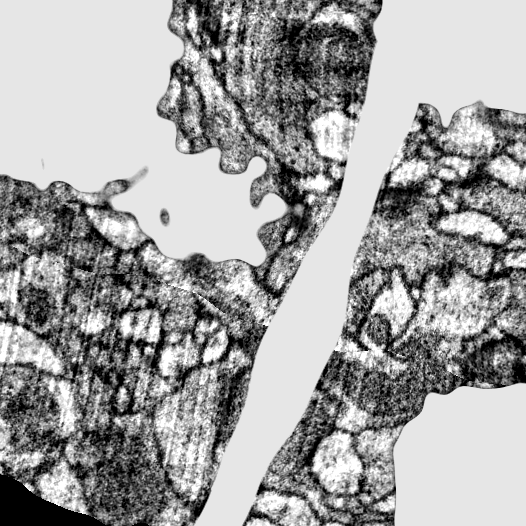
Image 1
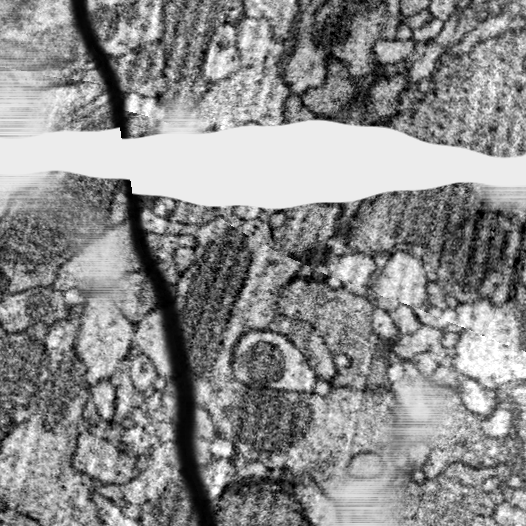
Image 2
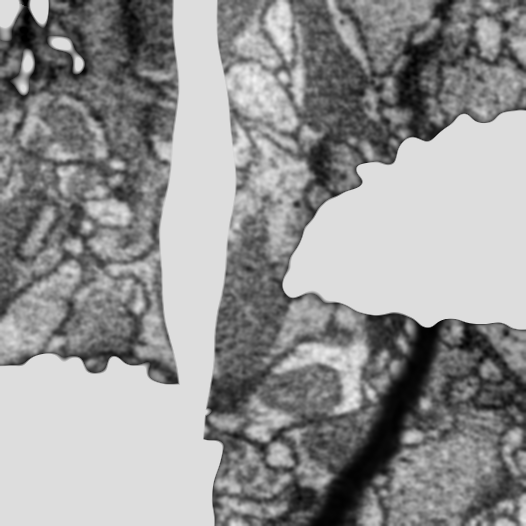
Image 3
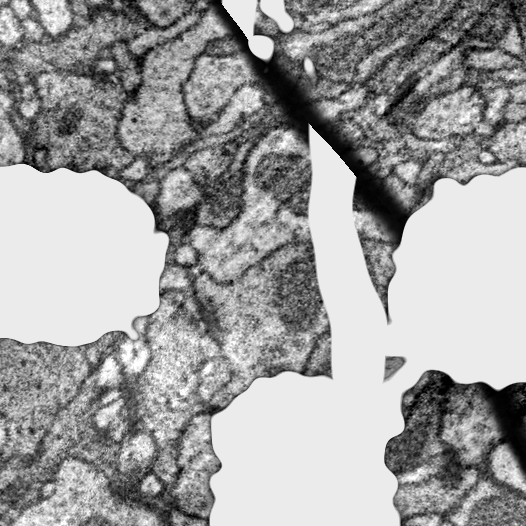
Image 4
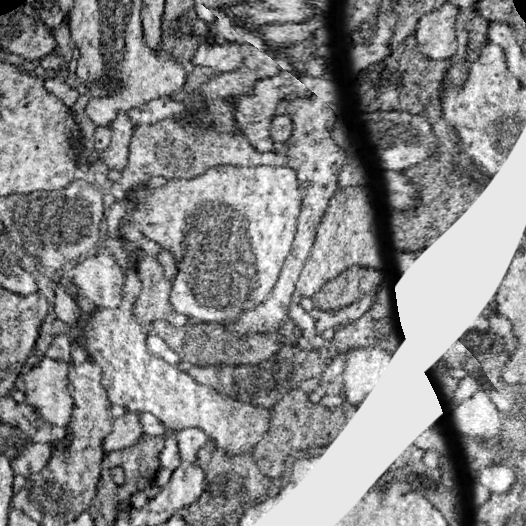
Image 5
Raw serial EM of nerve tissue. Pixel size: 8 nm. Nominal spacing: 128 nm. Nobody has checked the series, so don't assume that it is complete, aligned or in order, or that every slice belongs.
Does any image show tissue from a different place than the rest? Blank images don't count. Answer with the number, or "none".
none

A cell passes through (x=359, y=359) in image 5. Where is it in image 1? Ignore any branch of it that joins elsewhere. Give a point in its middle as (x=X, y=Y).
(x=337, y=136)

